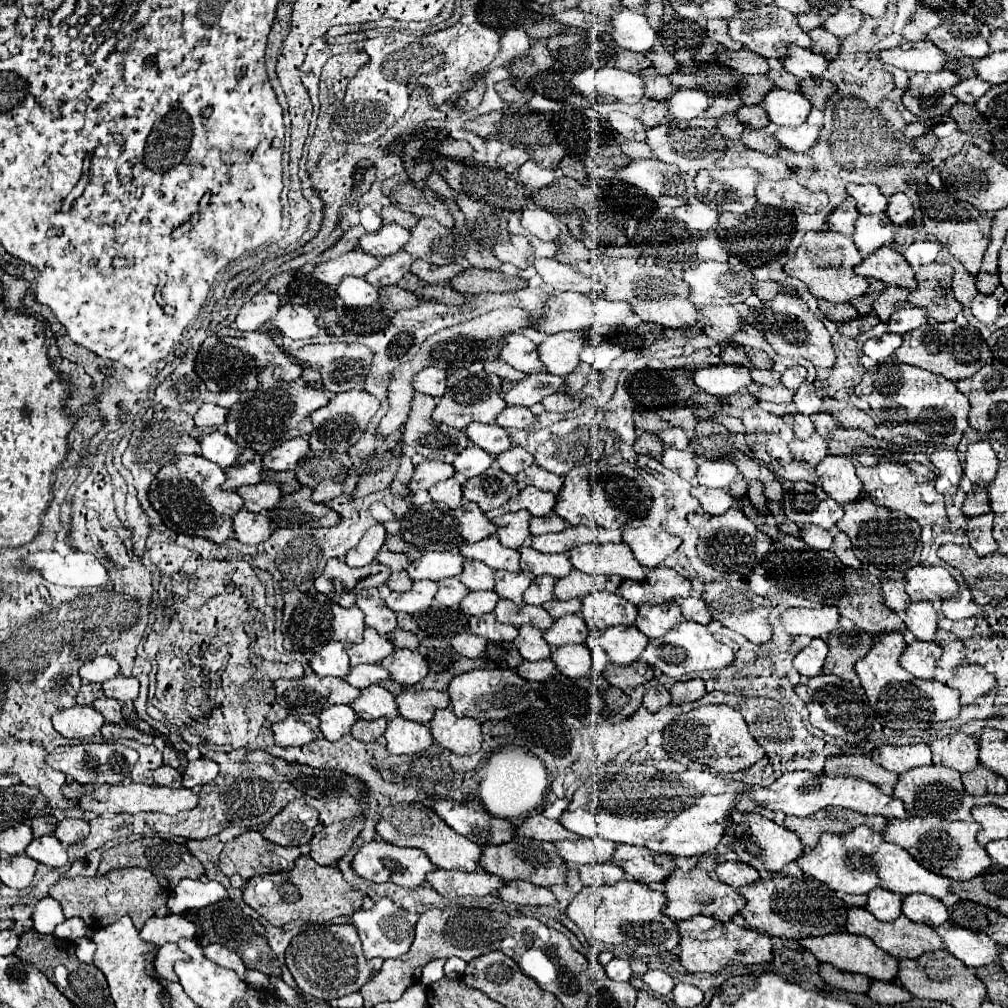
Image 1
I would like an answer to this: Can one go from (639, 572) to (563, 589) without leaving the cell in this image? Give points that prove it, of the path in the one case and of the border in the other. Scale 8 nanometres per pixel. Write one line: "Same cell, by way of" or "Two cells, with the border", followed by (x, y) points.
Two cells, with the border (572, 568), (580, 569), (582, 572), (590, 573), (591, 575), (620, 575), (624, 580)

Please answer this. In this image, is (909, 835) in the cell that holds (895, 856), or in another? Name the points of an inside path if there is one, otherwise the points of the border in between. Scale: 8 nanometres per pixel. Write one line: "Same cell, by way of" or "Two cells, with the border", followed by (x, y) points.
Two cells, with the border (883, 834), (888, 842), (896, 843), (903, 847), (919, 865), (928, 869), (931, 873), (948, 877), (952, 882)

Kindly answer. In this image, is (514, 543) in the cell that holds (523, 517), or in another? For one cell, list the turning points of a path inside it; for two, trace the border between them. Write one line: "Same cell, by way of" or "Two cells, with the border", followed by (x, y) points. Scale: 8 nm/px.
Same cell, by way of (516, 530)

